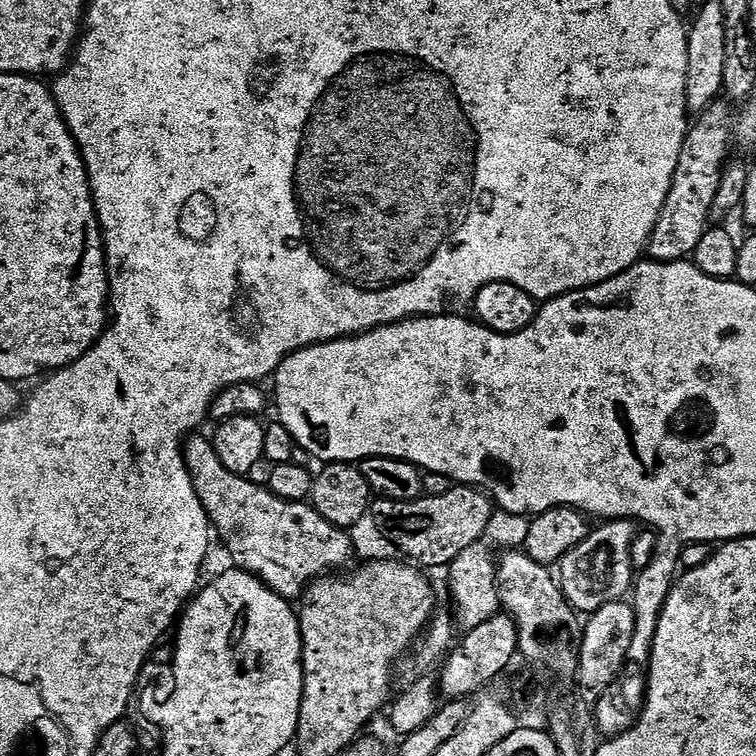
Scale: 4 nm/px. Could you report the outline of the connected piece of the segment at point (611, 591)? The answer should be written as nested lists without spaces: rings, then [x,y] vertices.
[[[614,520],[599,526],[558,562],[560,591],[567,604],[580,614],[591,614],[606,603],[621,601],[631,591],[634,581],[631,544],[638,531],[635,523],[631,520]]]

